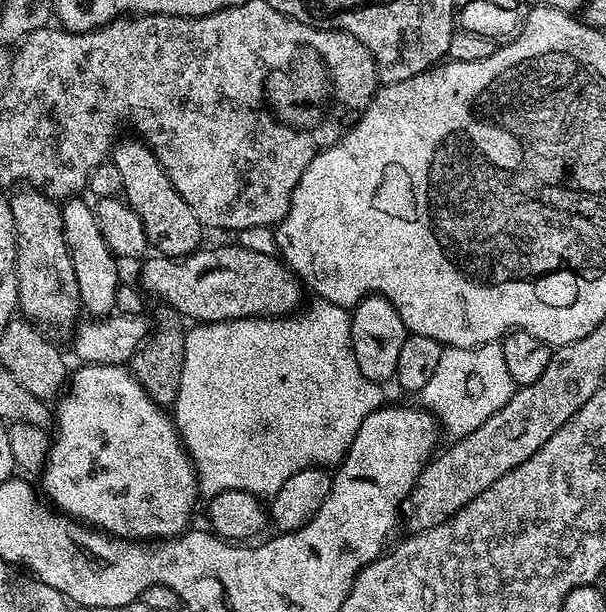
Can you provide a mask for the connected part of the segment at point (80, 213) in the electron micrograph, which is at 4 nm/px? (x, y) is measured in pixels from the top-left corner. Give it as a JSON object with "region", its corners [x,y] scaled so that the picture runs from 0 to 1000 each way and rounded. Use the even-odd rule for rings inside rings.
{"region":[[[135,324],[111,325],[101,335],[101,343],[106,389],[112,395],[119,435],[125,441],[125,467],[132,467],[137,505],[155,520],[183,515],[190,508],[191,474],[198,462],[196,426],[172,395],[172,382],[165,382],[162,348],[150,335],[147,340]]]}

